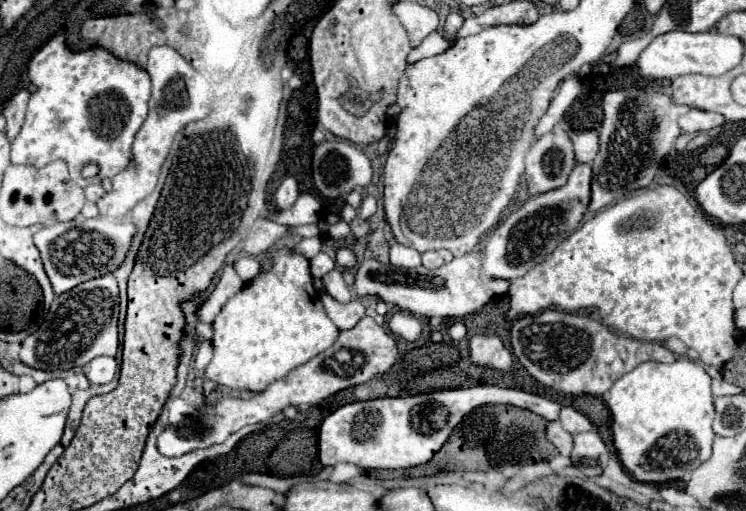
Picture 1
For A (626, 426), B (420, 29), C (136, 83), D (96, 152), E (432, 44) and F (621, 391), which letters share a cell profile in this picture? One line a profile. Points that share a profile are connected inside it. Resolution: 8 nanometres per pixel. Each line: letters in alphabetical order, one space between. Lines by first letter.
A F
B
C D
E

